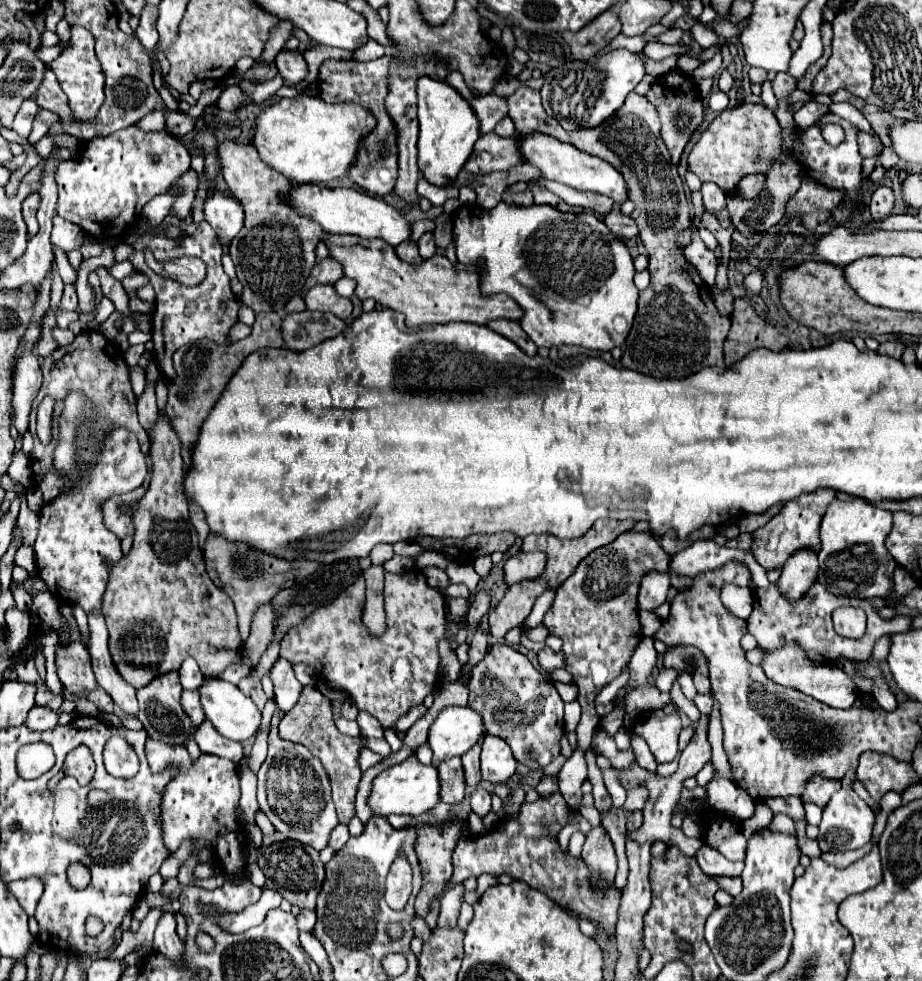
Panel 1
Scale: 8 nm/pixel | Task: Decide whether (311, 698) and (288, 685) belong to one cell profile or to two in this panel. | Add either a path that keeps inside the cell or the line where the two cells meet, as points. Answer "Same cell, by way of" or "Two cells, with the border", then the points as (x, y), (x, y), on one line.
Two cells, with the border (286, 713), (289, 712), (292, 708), (294, 708), (294, 706), (296, 706), (298, 700), (300, 699), (302, 690), (305, 687)

